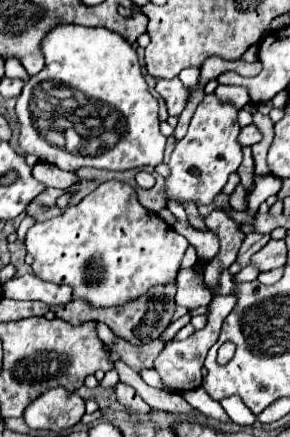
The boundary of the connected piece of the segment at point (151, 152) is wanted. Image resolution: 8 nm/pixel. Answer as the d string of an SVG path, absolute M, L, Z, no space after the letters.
M56 26L54 30L50 30L42 42L42 50L44 50L44 58L46 58L46 66L42 72L38 72L36 76L32 76L24 88L22 94L18 96L16 102L16 114L18 114L18 122L20 122L20 146L26 154L36 154L42 162L46 164L54 164L60 170L66 172L76 172L84 166L88 166L86 158L92 158L92 166L94 166L94 156L96 156L96 166L94 168L104 168L104 170L128 170L128 168L138 168L138 166L150 166L146 164L146 158L152 160L164 160L164 146L166 146L166 136L160 134L160 120L158 120L158 100L150 94L148 84L140 72L140 60L136 50L124 42L124 38L120 38L120 34L112 32L112 30L104 30L104 28L84 28L84 26Z

